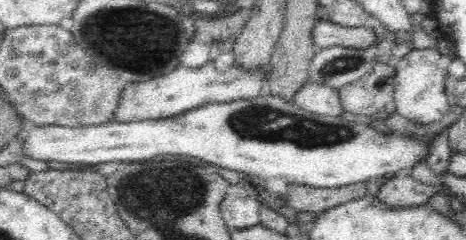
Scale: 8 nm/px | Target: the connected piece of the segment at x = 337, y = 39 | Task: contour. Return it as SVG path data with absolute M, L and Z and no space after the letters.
M325 16L318 19L310 35L316 50L331 46L368 48L376 42L376 33L371 26L345 27L331 23Z

